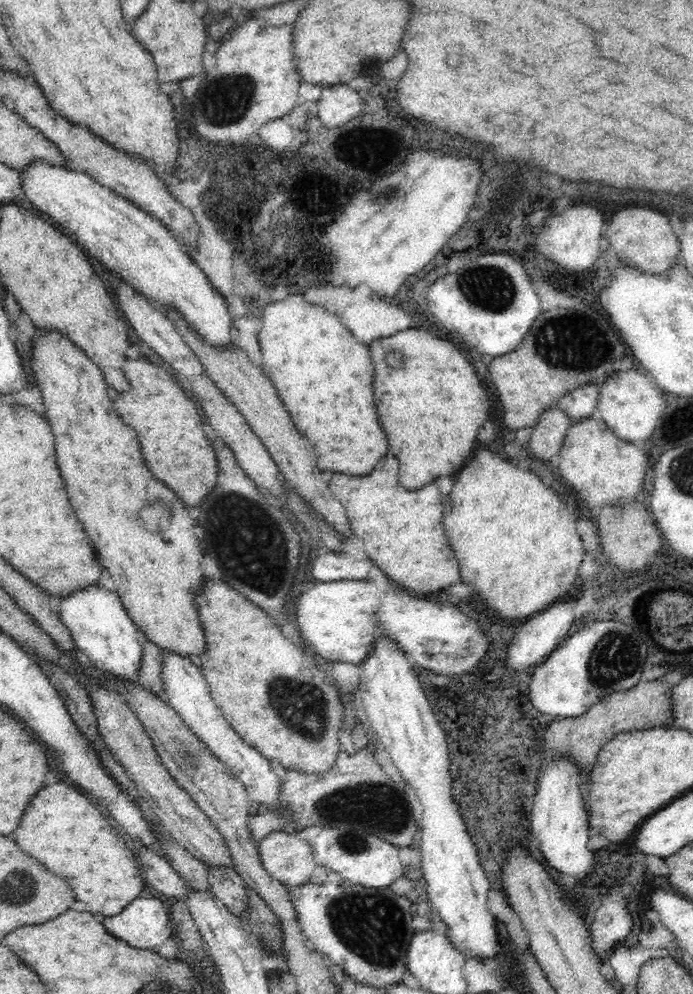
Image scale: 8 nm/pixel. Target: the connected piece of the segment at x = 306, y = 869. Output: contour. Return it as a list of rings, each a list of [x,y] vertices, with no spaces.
[[[299,831],[270,833],[257,849],[264,870],[288,888],[306,885],[317,866],[312,845],[302,839]]]

